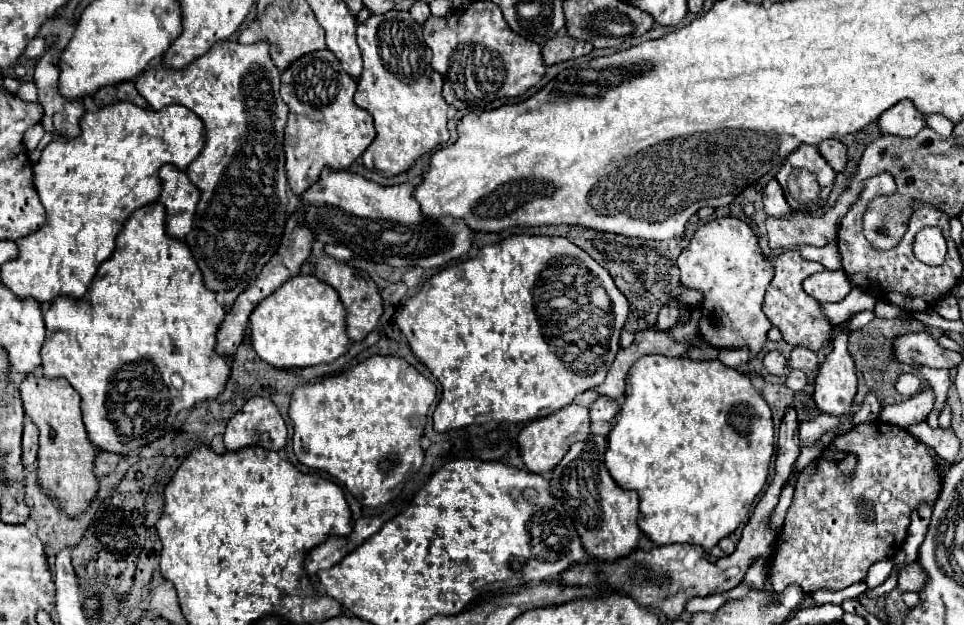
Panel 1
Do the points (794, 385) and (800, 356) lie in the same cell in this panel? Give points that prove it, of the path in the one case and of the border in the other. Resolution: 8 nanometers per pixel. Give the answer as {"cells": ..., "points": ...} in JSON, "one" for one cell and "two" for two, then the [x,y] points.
{"cells":"two","points":[[792,368],[806,371],[808,380],[810,382]]}

